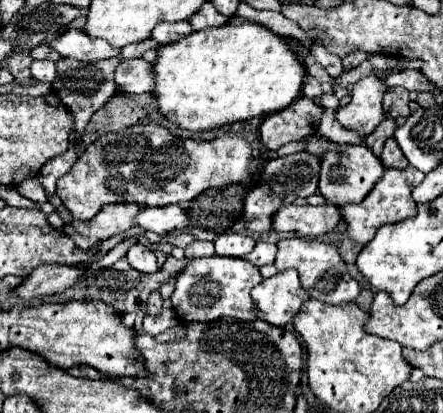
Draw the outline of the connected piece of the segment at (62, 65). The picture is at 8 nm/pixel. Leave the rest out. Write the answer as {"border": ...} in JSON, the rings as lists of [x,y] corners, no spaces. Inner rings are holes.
{"border":[[[63,57],[57,61],[57,71],[61,75],[61,79],[57,79],[57,83],[53,83],[53,93],[61,99],[61,103],[65,103],[67,107],[73,107],[73,115],[75,115],[75,137],[77,141],[83,137],[85,127],[91,119],[91,115],[103,107],[103,103],[107,103],[107,99],[111,99],[117,93],[117,83],[115,83],[115,67],[121,63],[119,57],[111,57],[105,61],[93,61],[93,63],[85,63],[85,61],[77,61],[71,57]]]}

